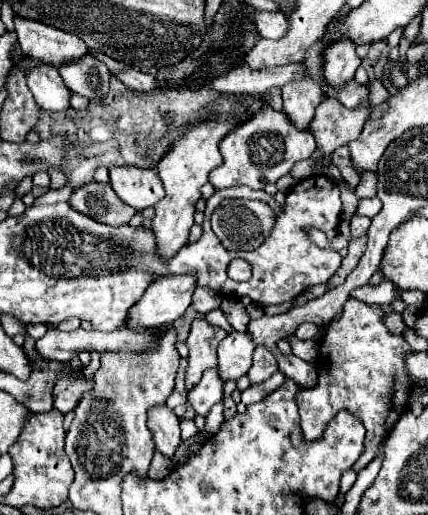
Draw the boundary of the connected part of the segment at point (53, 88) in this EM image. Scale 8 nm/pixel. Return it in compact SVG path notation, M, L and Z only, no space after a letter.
M37 65L25 69L27 85L41 109L61 111L69 107L69 89L63 83L59 71L49 65Z

